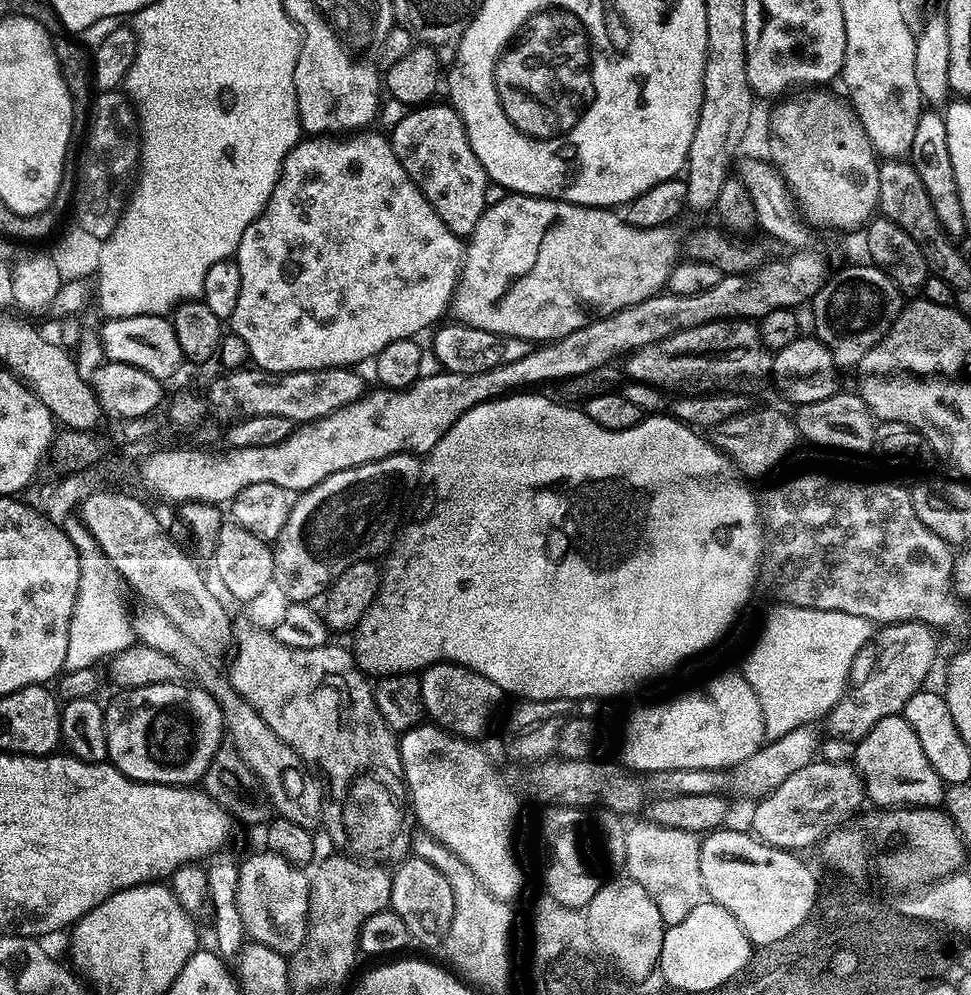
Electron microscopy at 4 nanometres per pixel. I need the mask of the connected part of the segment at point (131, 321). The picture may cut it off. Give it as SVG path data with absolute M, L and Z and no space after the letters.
M164 314L158 316L112 316L101 326L100 330L98 329L98 337L108 360L138 366L161 382L167 382L179 370L180 363L185 359L182 354L182 346L178 346L178 334L174 334L171 319Z

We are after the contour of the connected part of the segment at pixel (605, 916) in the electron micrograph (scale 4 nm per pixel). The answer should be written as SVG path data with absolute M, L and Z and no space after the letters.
M627 878L609 880L588 903L586 915L590 934L597 946L604 947L608 953L613 952L621 963L629 967L632 975L647 979L651 977L651 972L657 971L666 925L658 906L654 904L654 898L650 898L650 894L646 894L638 882Z

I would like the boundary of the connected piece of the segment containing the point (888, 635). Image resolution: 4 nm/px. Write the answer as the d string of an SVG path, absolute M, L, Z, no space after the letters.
M904 620L900 624L881 627L868 641L866 647L856 655L852 663L854 683L826 717L826 722L830 724L833 734L841 736L844 740L859 742L871 728L878 726L878 722L882 722L882 718L901 715L906 702L910 702L910 698L914 698L914 694L927 685L924 683L927 682L928 675L931 674L932 667L936 664L935 635L937 636L937 633L929 625L922 624L919 620Z

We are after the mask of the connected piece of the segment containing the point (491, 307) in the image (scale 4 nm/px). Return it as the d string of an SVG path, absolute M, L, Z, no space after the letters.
M506 194L502 202L487 205L478 218L478 226L474 226L472 235L467 237L464 249L464 267L460 269L460 281L456 284L456 293L452 295L451 311L457 312L463 323L493 332L495 336L511 338L513 341L532 340L528 342L547 342L578 330L593 317L609 316L623 308L634 306L646 298L657 295L667 285L672 267L682 256L682 236L672 226L663 228L639 228L630 226L620 217L619 211L610 208L591 208L581 204L571 204L565 200L548 200L544 196L522 196Z

